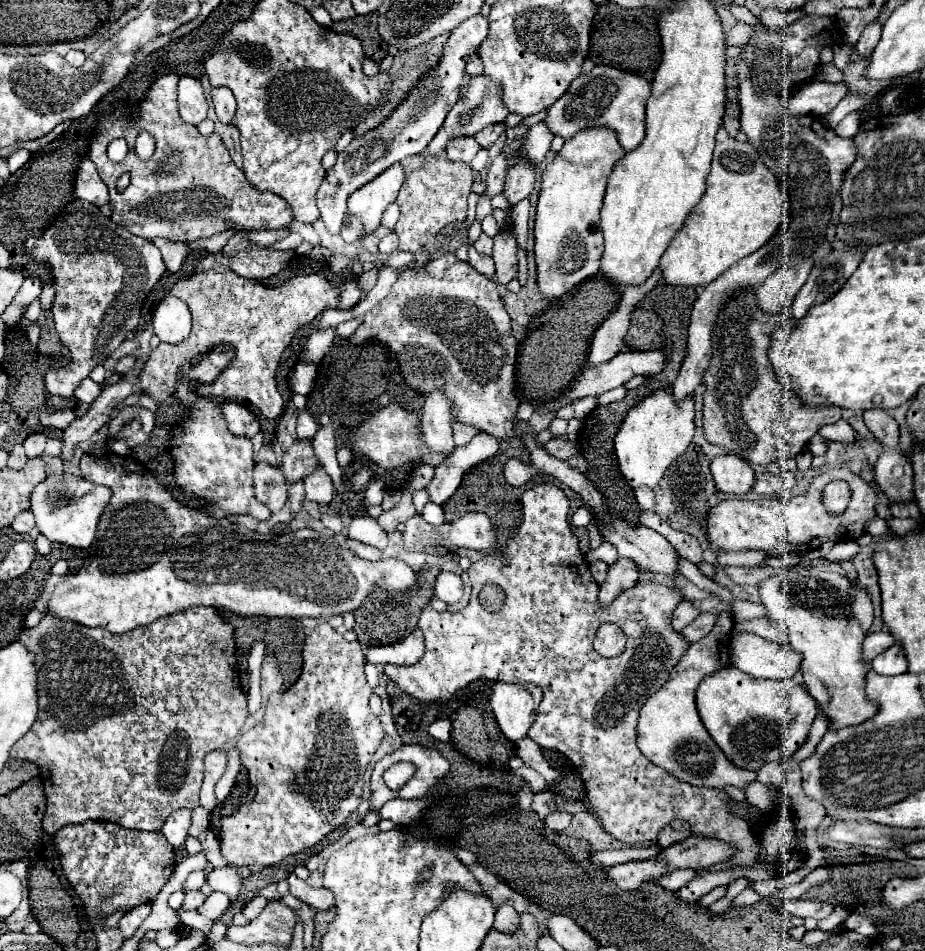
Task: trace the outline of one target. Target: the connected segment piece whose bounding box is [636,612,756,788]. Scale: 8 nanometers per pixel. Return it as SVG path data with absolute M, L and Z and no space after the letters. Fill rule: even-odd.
M722 612L712 628L712 632L698 642L694 642L686 654L680 658L676 668L670 672L668 682L646 700L646 704L640 708L638 718L638 734L636 744L640 752L656 766L664 768L670 776L676 776L678 780L684 780L692 786L706 786L706 788L746 788L750 782L756 780L756 772L736 768L716 746L716 742L706 732L698 710L694 702L694 692L700 684L700 680L722 666L728 664L728 632L734 628L732 616L728 612ZM716 644L718 644L718 666L716 666Z

